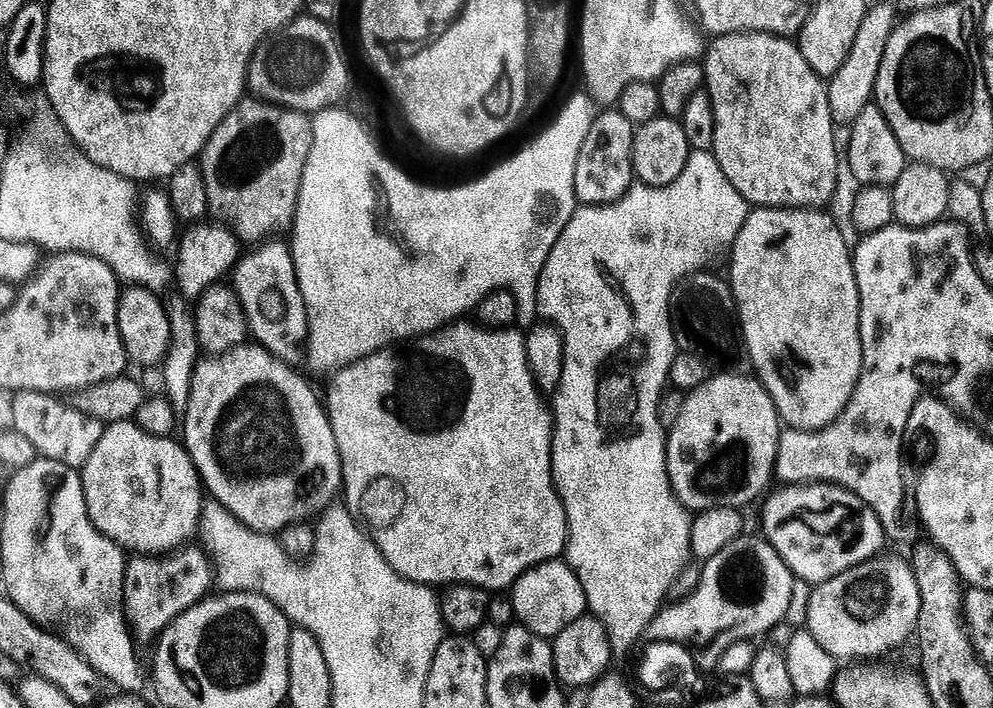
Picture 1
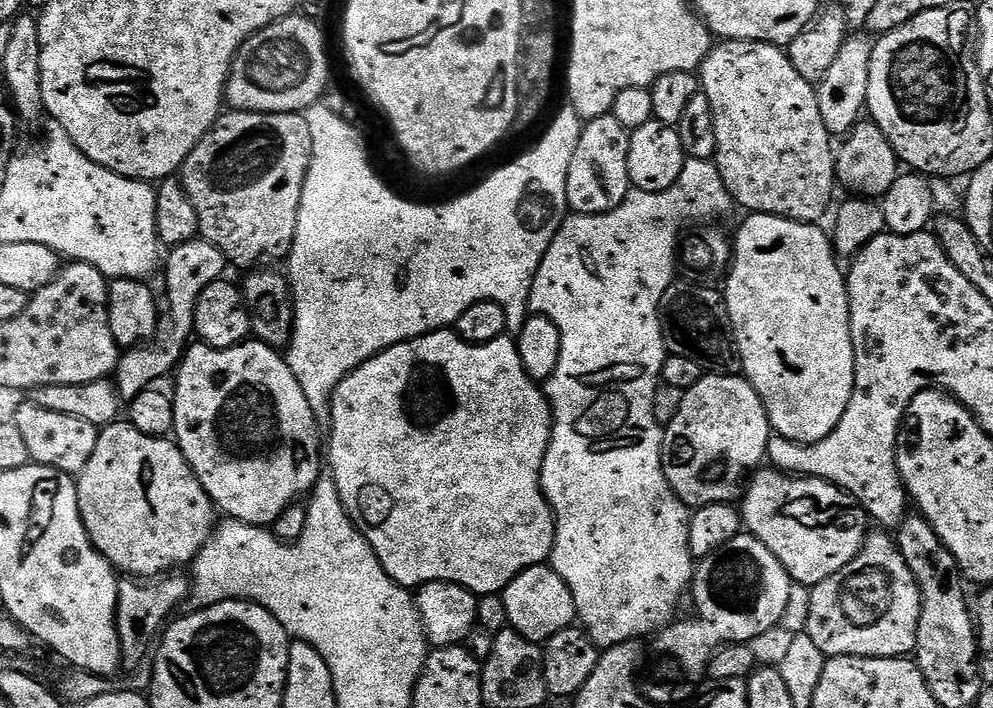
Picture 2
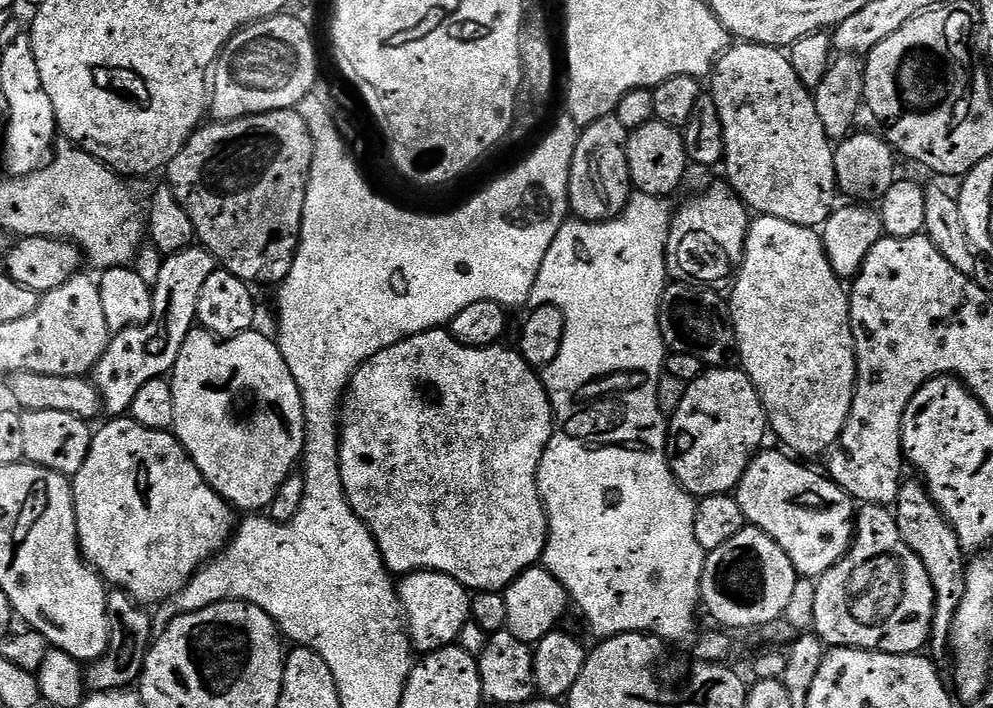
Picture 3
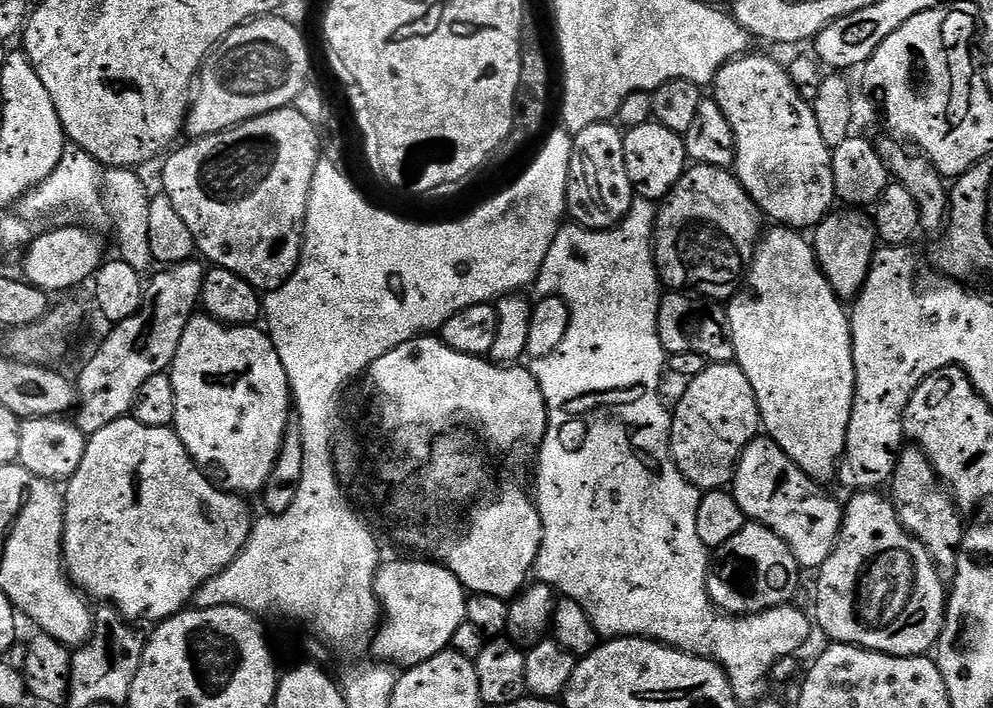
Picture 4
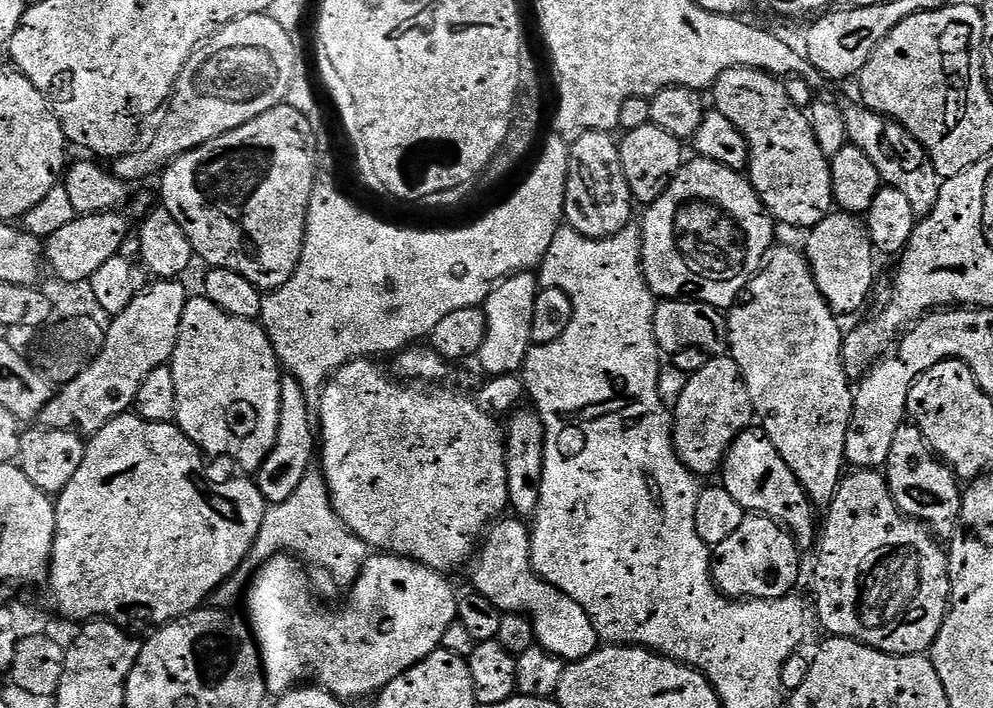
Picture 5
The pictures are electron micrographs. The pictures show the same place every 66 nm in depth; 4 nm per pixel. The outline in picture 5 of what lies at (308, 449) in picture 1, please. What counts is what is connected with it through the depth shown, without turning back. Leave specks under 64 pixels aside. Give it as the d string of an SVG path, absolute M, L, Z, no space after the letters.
M203 294L193 295L186 302L186 310L182 310L182 326L178 326L178 342L170 361L170 367L174 374L174 390L178 394L178 406L176 407L175 423L199 446L205 457L229 456L236 464L241 464L245 468L245 473L255 473L262 466L262 462L274 450L276 439L278 438L278 414L280 413L280 381L282 379L282 365L276 359L276 352L272 348L272 343L267 332L255 320L238 318L231 316L222 310L214 302L208 300Z

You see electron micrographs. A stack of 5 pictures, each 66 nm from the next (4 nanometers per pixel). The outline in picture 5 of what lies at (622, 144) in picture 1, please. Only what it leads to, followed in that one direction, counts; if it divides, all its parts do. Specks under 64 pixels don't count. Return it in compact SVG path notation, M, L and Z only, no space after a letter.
M587 132L571 141L568 154L568 181L564 195L567 227L595 240L605 240L633 223L632 191L622 170L620 146L612 132Z

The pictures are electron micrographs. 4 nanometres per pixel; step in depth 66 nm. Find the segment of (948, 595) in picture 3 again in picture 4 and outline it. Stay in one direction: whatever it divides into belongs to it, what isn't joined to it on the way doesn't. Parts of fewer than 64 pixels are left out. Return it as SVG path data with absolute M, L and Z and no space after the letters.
M908 446L897 455L896 469L892 471L890 481L891 488L890 499L896 506L900 525L918 542L922 542L922 546L936 563L941 579L951 582L956 577L956 559L964 541L966 528L965 525L960 525L962 516L953 497L946 491L930 458L921 448Z

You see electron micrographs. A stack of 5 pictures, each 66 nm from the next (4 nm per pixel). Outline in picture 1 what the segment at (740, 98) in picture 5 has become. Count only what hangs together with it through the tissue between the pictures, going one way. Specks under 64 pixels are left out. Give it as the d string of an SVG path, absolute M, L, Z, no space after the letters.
M735 32L729 36L717 36L706 48L703 57L704 82L706 91L714 102L714 146L712 152L716 157L718 166L722 166L722 174L730 178L734 190L746 198L749 205L756 208L803 208L805 210L824 210L828 203L836 196L836 183L840 180L840 168L842 172L842 160L836 157L836 131L837 125L830 114L830 98L828 97L828 85L807 64L800 53L799 46L791 39L782 36L771 36L765 32Z

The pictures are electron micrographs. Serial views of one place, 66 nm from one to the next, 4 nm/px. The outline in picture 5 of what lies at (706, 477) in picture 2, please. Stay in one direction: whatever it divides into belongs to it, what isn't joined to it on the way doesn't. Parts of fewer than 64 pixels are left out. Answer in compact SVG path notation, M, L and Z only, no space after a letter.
M728 354L705 359L702 370L691 373L674 409L672 443L680 461L697 477L721 471L730 446L753 423L754 409L740 367Z

